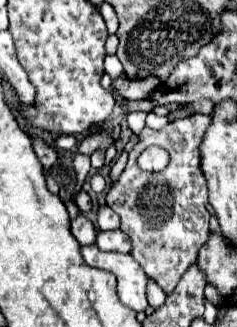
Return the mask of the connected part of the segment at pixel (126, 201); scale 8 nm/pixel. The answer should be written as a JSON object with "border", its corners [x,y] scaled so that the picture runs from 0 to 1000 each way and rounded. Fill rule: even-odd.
{"border":[[[814,349],[772,367],[713,373],[688,398],[612,391],[595,434],[544,465],[544,495],[502,550],[451,587],[451,630],[511,661],[511,703],[561,740],[561,789],[595,807],[620,850],[722,899],[764,856],[781,820],[831,795],[848,746],[882,728],[873,648],[873,550],[848,520],[840,440],[882,391],[890,361]],[[629,446],[679,446],[713,465],[722,495],[688,526],[612,526],[578,508],[586,471]]]}

